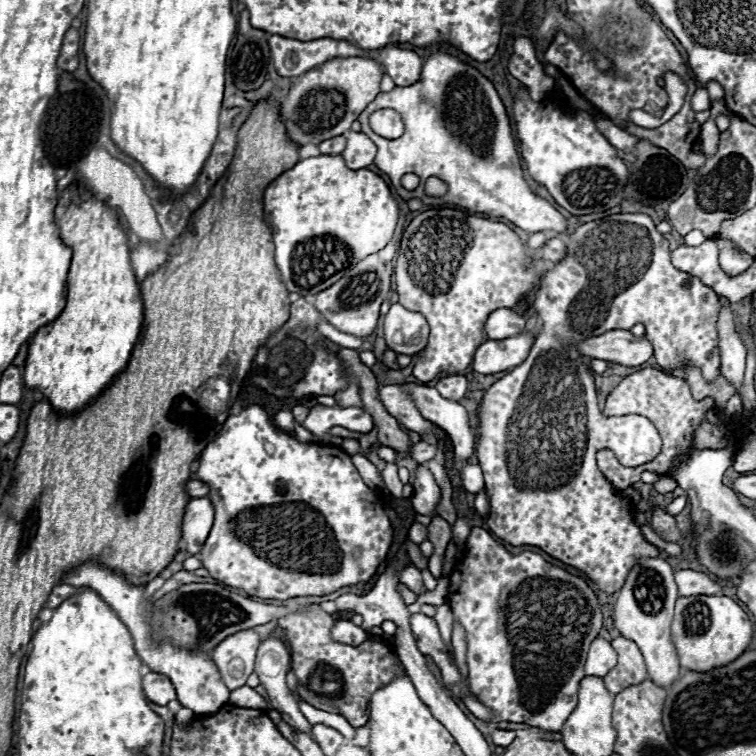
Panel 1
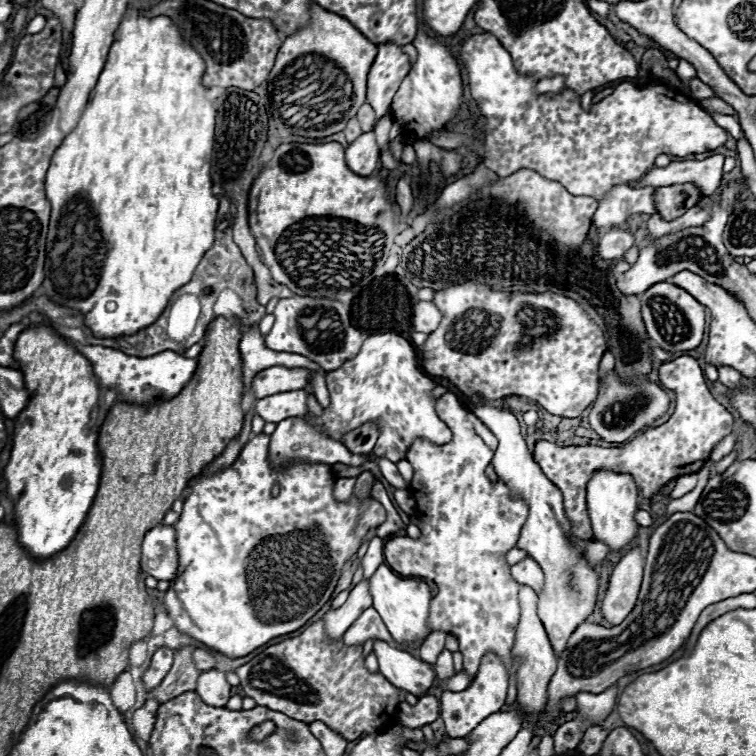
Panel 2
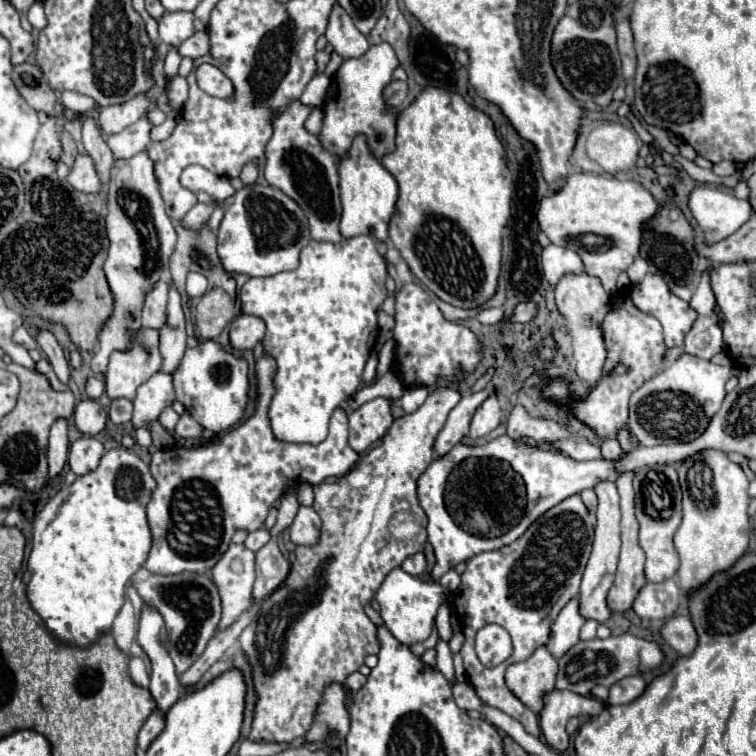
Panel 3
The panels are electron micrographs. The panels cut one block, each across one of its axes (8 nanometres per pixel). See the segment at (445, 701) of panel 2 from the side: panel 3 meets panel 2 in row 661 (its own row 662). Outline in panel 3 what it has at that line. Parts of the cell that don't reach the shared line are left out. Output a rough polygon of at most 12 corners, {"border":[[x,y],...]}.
{"border":[[488,624],[476,634],[476,654],[488,668],[512,654],[504,628]]}

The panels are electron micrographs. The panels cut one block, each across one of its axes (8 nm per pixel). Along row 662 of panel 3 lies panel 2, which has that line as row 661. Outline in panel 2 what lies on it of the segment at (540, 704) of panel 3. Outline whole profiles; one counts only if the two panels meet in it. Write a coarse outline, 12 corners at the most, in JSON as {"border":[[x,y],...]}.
{"border":[[521,585],[518,700],[526,720],[540,716],[558,658],[536,614],[536,592]]}

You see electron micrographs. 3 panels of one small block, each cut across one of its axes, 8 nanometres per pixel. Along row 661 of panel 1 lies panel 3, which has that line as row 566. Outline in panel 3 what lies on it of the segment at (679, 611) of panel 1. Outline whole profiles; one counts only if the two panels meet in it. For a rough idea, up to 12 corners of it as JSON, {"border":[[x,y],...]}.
{"border":[[720,450],[678,466],[684,598],[748,550],[748,478]]}

